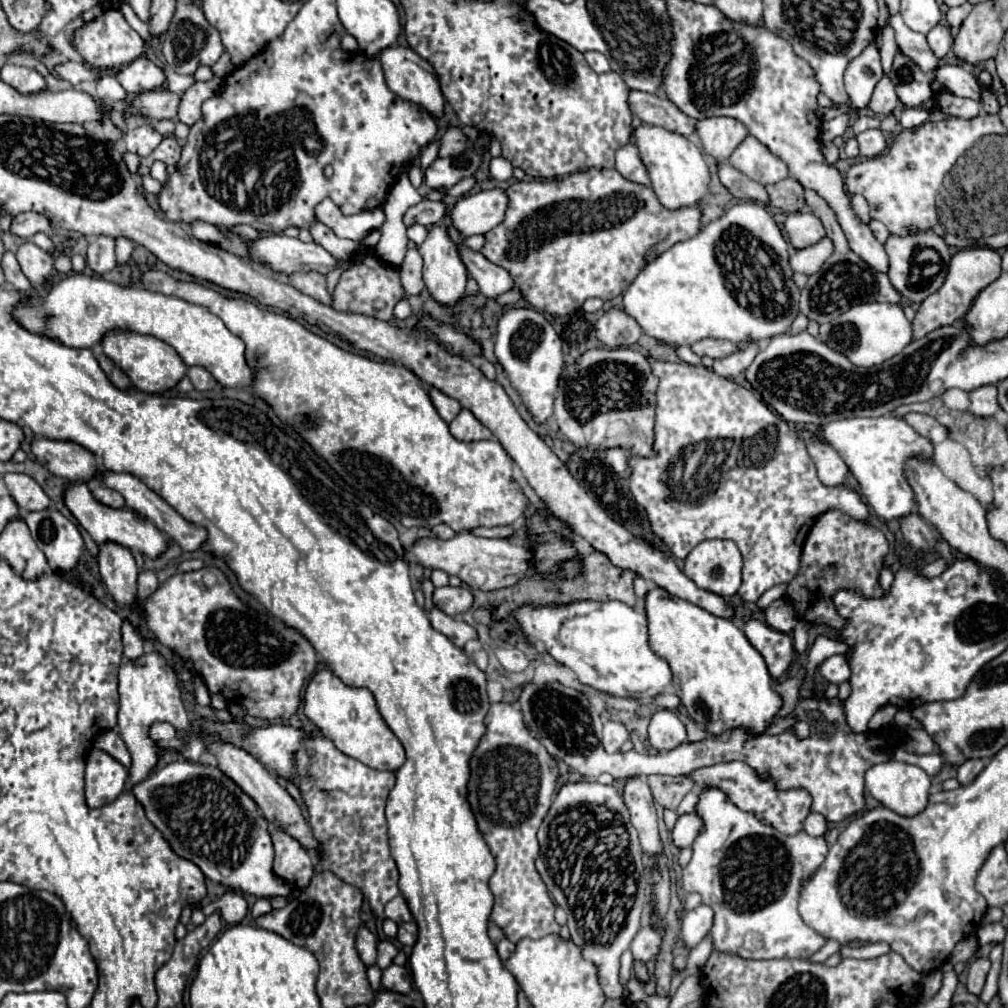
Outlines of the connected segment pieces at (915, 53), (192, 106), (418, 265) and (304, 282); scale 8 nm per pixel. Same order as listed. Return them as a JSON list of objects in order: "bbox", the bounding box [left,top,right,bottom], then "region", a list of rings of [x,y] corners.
[{"bbox":[886,15,938,73],"region":[[[886,15],[886,25],[890,25],[894,29],[896,35],[896,45],[898,51],[906,57],[910,57],[924,73],[930,73],[936,69],[938,59],[934,57],[934,53],[928,47],[928,41],[924,35],[912,31],[910,27],[906,27],[906,23],[902,21],[902,17],[896,15]]]},{"bbox":[178,77,222,125],"region":[[[214,77],[206,83],[202,81],[196,81],[184,95],[182,95],[182,101],[180,101],[180,111],[178,111],[178,119],[184,123],[184,125],[194,125],[194,121],[202,119],[202,103],[210,97],[214,97],[214,93],[218,93],[222,85],[222,79],[220,77]]]},{"bbox":[400,247,424,295],"region":[[[416,247],[406,251],[406,257],[400,265],[400,279],[408,295],[420,295],[424,289],[424,279],[422,279],[422,255],[418,253]]]},{"bbox":[288,273,332,305],"region":[[[292,273],[292,275],[288,275],[288,283],[292,287],[300,287],[300,291],[310,295],[312,299],[316,299],[324,305],[332,305],[332,295],[326,285],[326,275],[322,275],[322,273]]]}]

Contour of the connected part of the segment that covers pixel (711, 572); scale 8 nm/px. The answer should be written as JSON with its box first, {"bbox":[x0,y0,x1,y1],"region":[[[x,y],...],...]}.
{"bbox":[684,539,742,599],"region":[[[724,539],[702,541],[700,545],[696,545],[690,551],[690,555],[686,557],[684,563],[686,563],[684,565],[686,577],[690,577],[700,589],[718,593],[724,599],[730,599],[732,595],[736,595],[736,591],[742,583],[742,555],[732,541],[724,541]]]}

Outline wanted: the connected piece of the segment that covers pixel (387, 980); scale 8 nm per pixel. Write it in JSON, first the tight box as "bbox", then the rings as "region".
{"bbox":[382,965,412,993],"region":[[[390,965],[382,971],[382,987],[388,991],[396,991],[396,993],[410,993],[412,989],[412,979],[406,967],[400,965]]]}

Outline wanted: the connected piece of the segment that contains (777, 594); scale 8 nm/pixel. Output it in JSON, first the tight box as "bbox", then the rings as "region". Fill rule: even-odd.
{"bbox":[756,584,787,609],"region":[[[780,584],[766,591],[764,595],[762,595],[762,597],[756,601],[758,609],[766,609],[772,602],[781,598],[787,589],[787,586],[787,584]]]}

